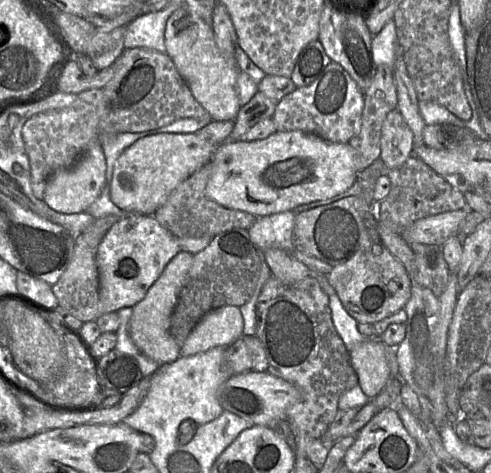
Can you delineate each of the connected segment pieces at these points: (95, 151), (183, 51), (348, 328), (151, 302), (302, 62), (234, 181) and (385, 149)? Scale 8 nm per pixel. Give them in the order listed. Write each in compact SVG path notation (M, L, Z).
M94 141L85 149L73 166L61 169L49 177L43 201L50 209L60 214L84 212L100 196L105 186L105 179L106 158L100 141Z
M184 4L167 20L164 37L166 53L195 100L213 121L234 121L240 109L237 78L241 71L237 67L235 56L227 58L218 48L211 23L207 23Z
M318 276L318 281L329 298L329 308L335 330L349 351L355 344L367 338L360 334L358 322L345 310L334 289L329 285L327 277Z
M177 237L181 251L165 266L157 280L150 286L144 298L133 306L129 320L129 335L135 346L159 365L174 362L180 357L180 346L170 333L171 314L179 293L186 282L193 255L203 250L213 237Z
M311 41L299 53L290 79L296 87L308 86L331 61L322 44Z
M299 130L276 131L256 141L230 141L219 145L211 158L212 171L206 195L223 207L253 214L257 218L292 210L297 206L332 198L357 180L355 152L349 143L331 143Z
M396 109L390 111L383 122L380 147L380 159L386 170L400 167L413 155L413 134Z

